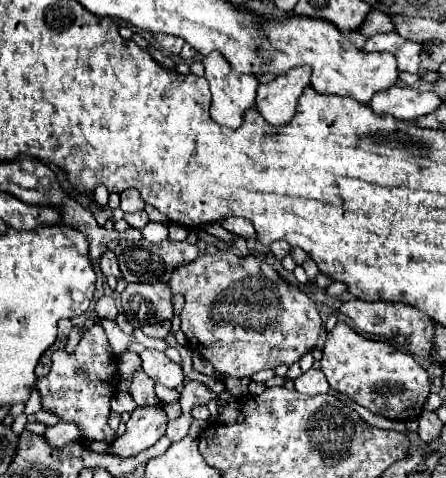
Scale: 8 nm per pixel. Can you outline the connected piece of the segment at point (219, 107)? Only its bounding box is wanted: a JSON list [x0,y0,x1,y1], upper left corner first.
[202,53,258,129]

